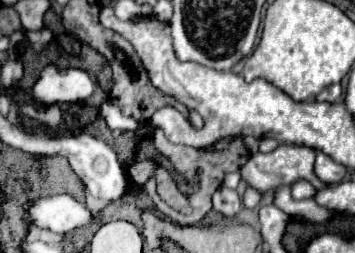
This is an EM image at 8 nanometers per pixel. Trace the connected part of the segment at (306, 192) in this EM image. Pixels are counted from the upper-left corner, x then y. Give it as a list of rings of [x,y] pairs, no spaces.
[[[308,181],[292,183],[292,197],[294,199],[312,199],[316,195],[316,187]]]

